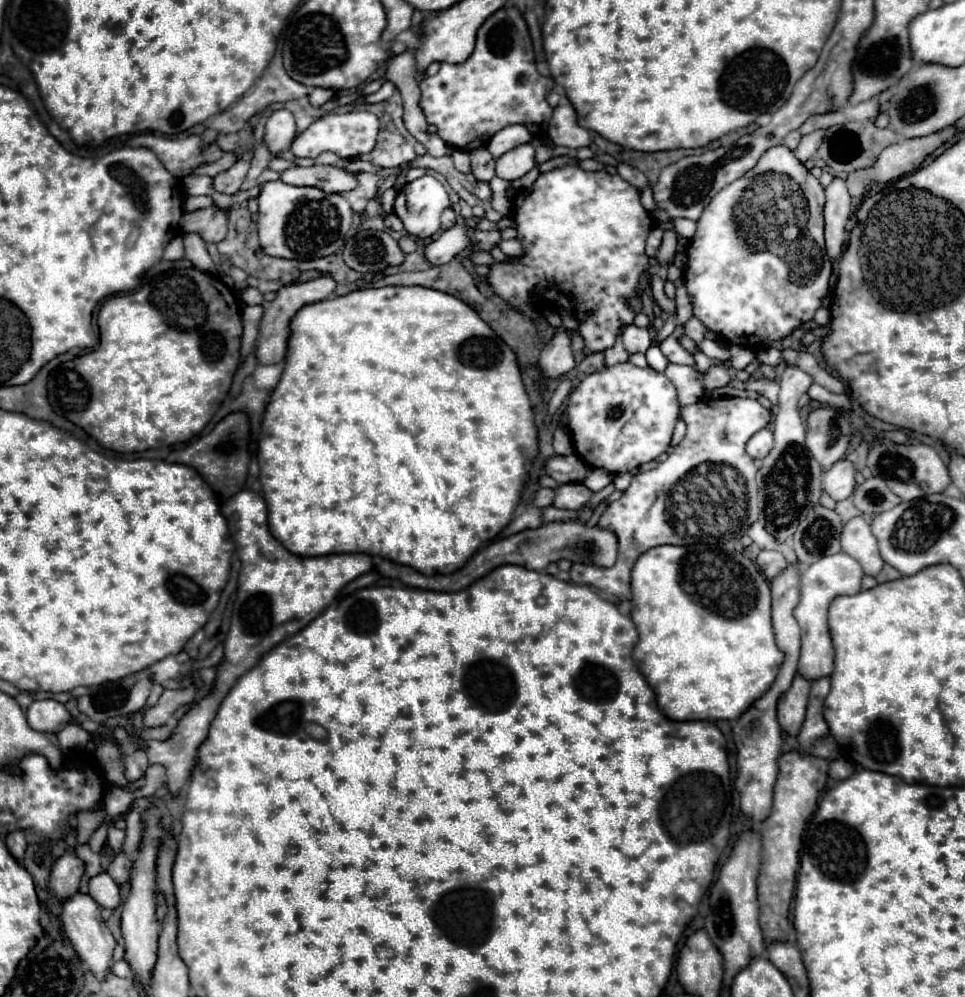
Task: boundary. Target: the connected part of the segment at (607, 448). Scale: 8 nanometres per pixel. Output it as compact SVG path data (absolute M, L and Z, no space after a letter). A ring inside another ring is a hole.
M630 361L596 371L580 381L568 395L568 429L574 439L576 453L592 467L600 467L610 475L636 471L640 465L654 461L670 445L674 425L678 421L678 397L674 385L664 373L652 367L636 367Z

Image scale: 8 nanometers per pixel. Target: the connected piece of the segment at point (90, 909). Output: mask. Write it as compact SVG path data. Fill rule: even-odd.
M76 891L72 897L68 897L68 899L62 901L58 919L62 923L62 929L64 929L66 937L72 941L72 947L80 955L80 959L88 965L88 969L98 979L104 979L106 973L108 973L108 969L110 969L110 965L112 965L112 951L116 947L116 941L114 941L110 929L104 925L102 917L100 917L98 903L90 895Z

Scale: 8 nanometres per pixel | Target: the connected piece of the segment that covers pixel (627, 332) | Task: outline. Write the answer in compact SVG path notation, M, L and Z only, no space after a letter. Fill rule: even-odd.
M626 325L622 329L622 341L628 353L646 353L646 349L652 345L648 329L640 329L636 325Z

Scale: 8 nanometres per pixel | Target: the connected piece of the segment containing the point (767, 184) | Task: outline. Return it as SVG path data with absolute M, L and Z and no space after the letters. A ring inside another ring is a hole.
M780 145L768 149L754 169L724 187L710 201L710 205L698 219L696 235L686 245L688 267L684 269L684 279L694 307L694 315L720 339L732 345L746 347L752 347L756 343L756 333L758 345L764 345L774 339L786 337L796 327L800 327L802 321L810 321L816 309L822 305L822 297L830 291L828 277L832 271L832 263L828 261L828 255L824 251L822 209L824 189L818 179L812 177L812 173L794 157L788 147ZM786 225L800 227L800 235L806 237L786 241L780 235Z

